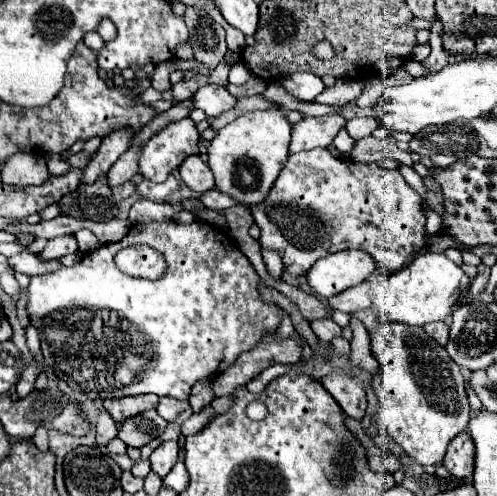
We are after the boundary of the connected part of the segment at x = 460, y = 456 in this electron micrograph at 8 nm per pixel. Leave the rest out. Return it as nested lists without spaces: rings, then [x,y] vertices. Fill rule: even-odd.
[[[467,432],[457,434],[449,442],[447,454],[443,458],[443,466],[455,478],[467,478],[473,474],[473,440],[469,440]]]

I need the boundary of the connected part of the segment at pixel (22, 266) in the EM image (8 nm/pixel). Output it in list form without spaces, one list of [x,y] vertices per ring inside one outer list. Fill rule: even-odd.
[[[21,252],[21,254],[9,258],[9,266],[11,266],[15,272],[27,274],[27,276],[39,276],[39,274],[45,274],[45,272],[57,272],[57,270],[61,268],[61,262],[59,262],[59,260],[43,262],[43,260],[39,260],[39,258],[37,258],[35,254],[31,254],[31,252]]]

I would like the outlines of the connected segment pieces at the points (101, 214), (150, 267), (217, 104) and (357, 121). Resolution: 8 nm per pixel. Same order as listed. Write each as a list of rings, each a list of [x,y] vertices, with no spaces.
[[[101,174],[93,184],[81,184],[77,190],[65,194],[57,206],[63,216],[87,218],[93,222],[107,222],[119,214],[107,184],[107,174]]]
[[[145,244],[139,246],[127,246],[115,254],[117,268],[133,278],[147,278],[147,280],[159,280],[165,276],[167,262],[155,248],[149,248]]]
[[[217,84],[201,86],[189,100],[193,102],[193,108],[203,110],[207,114],[207,118],[219,116],[219,114],[231,110],[235,104],[235,98],[227,92],[227,88],[217,86]]]
[[[357,116],[353,120],[347,120],[347,132],[353,140],[363,140],[367,138],[375,128],[379,126],[379,122],[375,118],[363,118],[363,116]]]

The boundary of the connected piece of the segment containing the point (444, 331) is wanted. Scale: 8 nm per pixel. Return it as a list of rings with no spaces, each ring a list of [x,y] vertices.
[[[433,322],[433,324],[425,324],[423,330],[433,338],[437,340],[437,344],[445,346],[447,344],[447,338],[449,338],[449,326],[445,322]]]

